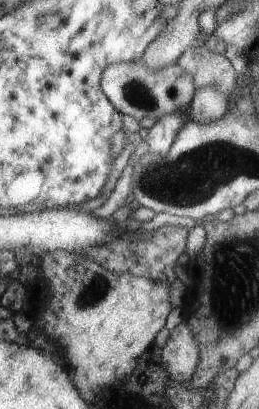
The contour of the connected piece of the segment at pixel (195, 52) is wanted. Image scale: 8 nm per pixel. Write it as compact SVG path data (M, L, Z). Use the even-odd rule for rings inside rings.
M204 47L187 48L179 56L178 63L193 76L194 84L199 87L228 86L234 82L236 70L232 68L230 60L221 54L210 54Z

